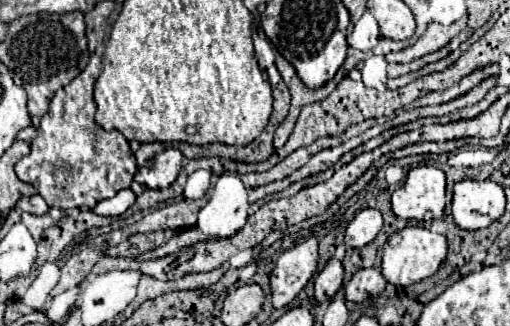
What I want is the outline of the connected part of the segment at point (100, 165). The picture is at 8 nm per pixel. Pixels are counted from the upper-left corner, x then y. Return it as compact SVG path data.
M92 54L86 70L54 94L50 110L42 116L38 136L30 144L30 154L16 164L18 178L34 184L46 204L58 210L94 208L100 200L112 198L122 188L130 188L136 172L136 158L128 140L120 132L102 130L94 118L96 102L92 92L100 72L102 60Z

